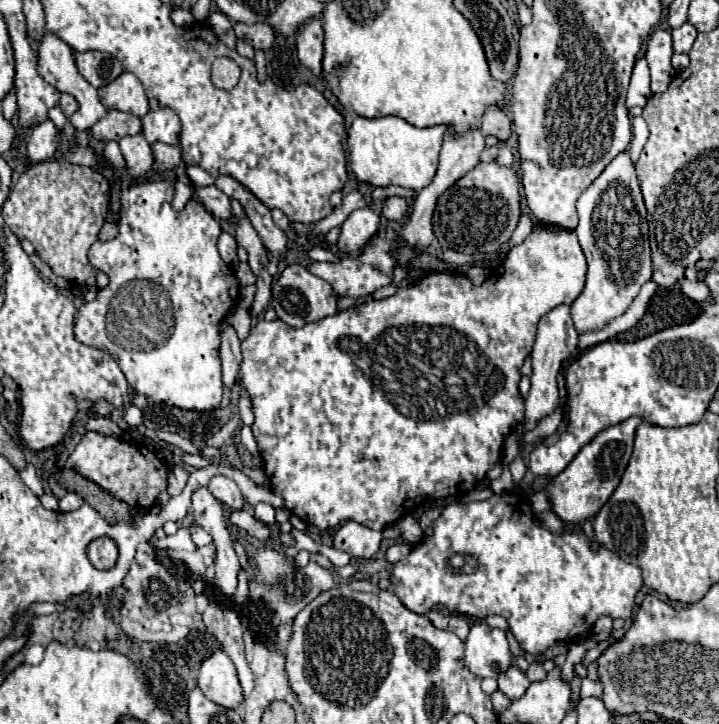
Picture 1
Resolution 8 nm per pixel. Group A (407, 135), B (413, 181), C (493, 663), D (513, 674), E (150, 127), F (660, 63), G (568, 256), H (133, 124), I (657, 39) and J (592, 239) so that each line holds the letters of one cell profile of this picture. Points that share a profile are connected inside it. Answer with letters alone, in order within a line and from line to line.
A B
C
D
E
F I
G
H
J

